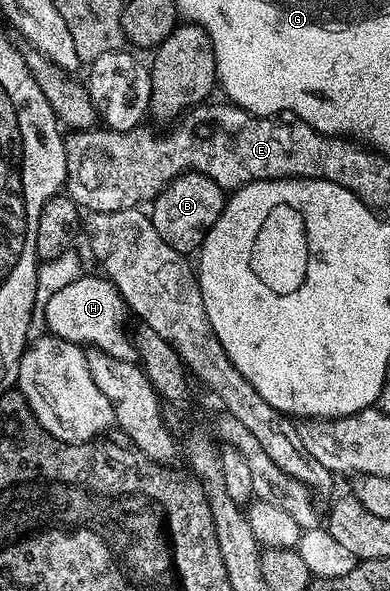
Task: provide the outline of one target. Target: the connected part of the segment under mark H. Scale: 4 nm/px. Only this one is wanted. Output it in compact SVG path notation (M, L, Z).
M79 275L77 280L68 282L68 286L56 290L48 298L44 328L51 336L58 336L79 346L89 346L106 352L114 359L131 360L136 356L134 341L122 327L126 324L128 309L122 296L109 280L99 276Z

